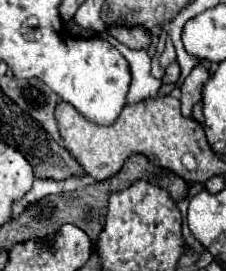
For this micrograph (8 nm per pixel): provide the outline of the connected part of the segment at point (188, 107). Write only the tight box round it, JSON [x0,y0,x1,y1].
[180,64,210,116]

